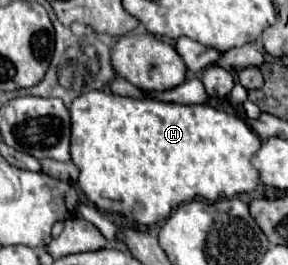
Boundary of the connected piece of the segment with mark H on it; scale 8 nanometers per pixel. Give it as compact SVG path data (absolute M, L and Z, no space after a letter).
M89 91L79 95L71 107L71 159L79 169L79 179L77 185L81 187L81 191L87 195L87 199L99 209L99 211L115 211L125 215L133 225L137 227L147 227L153 225L161 219L167 219L169 213L175 209L175 205L189 201L193 197L205 197L209 201L217 201L219 197L233 197L239 193L249 193L257 187L259 183L259 171L251 165L251 157L253 153L259 151L261 139L257 137L257 133L237 115L215 109L211 105L179 105L179 103L161 103L155 99L135 99L135 97L121 97L109 91Z

